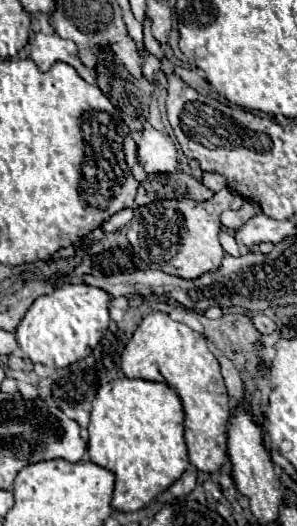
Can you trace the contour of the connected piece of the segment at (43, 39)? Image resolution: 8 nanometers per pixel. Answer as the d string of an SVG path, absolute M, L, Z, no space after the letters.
M38 32L34 36L34 42L32 42L30 58L36 62L36 66L42 72L48 72L50 66L56 64L56 62L70 64L72 68L76 68L76 72L80 74L80 78L84 78L88 84L96 84L96 72L92 68L86 68L80 62L76 44L70 42L70 40L64 40L60 36Z

